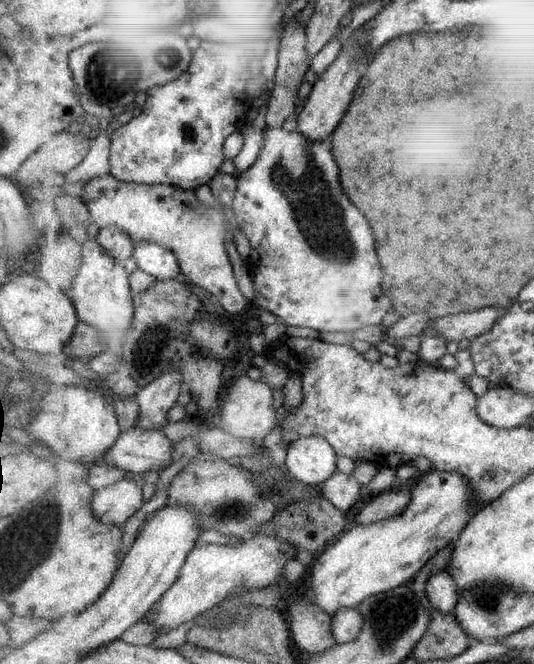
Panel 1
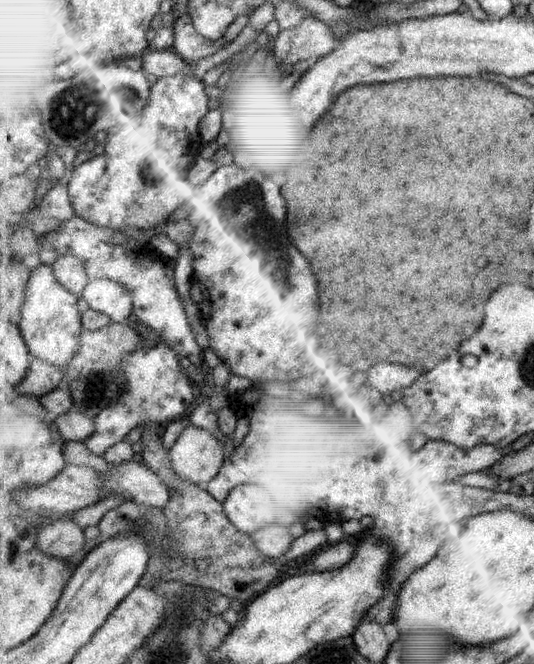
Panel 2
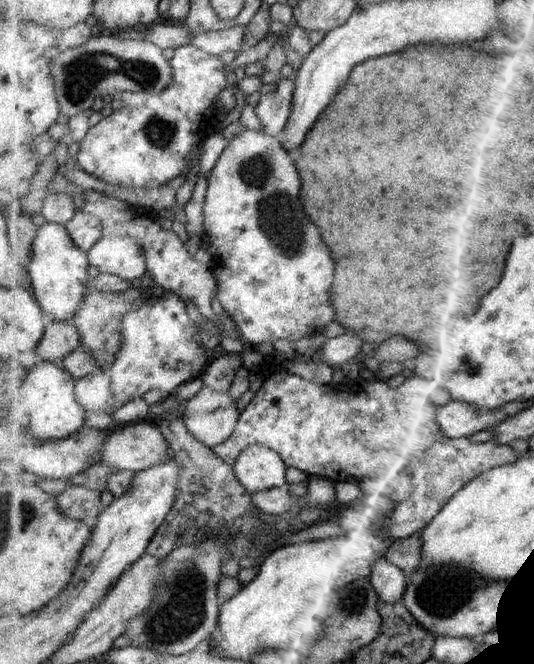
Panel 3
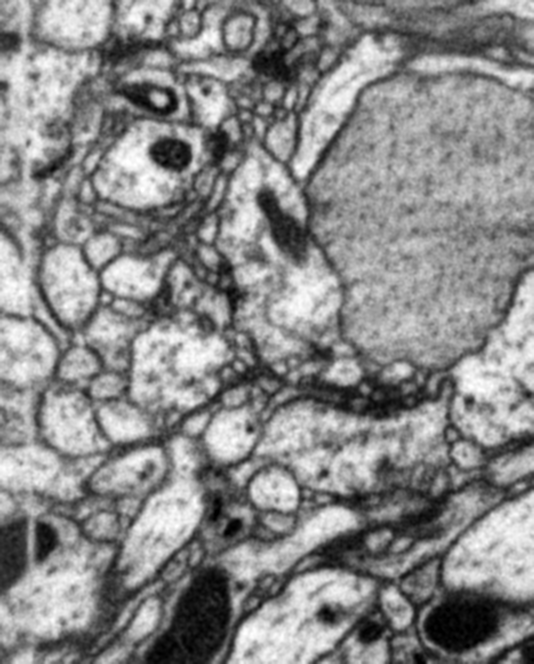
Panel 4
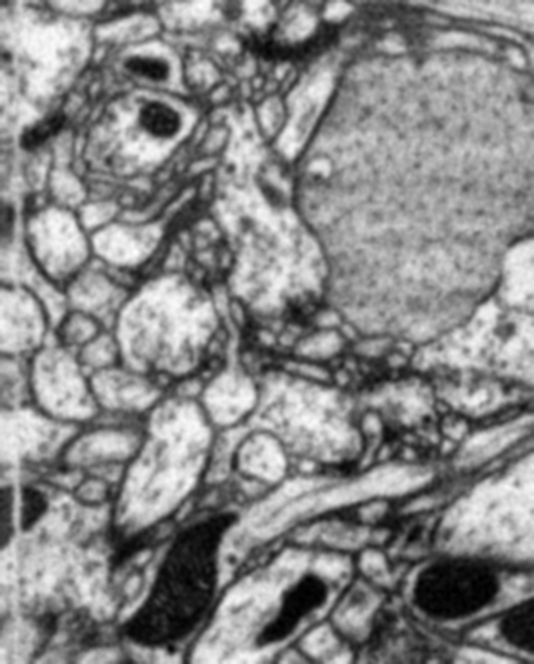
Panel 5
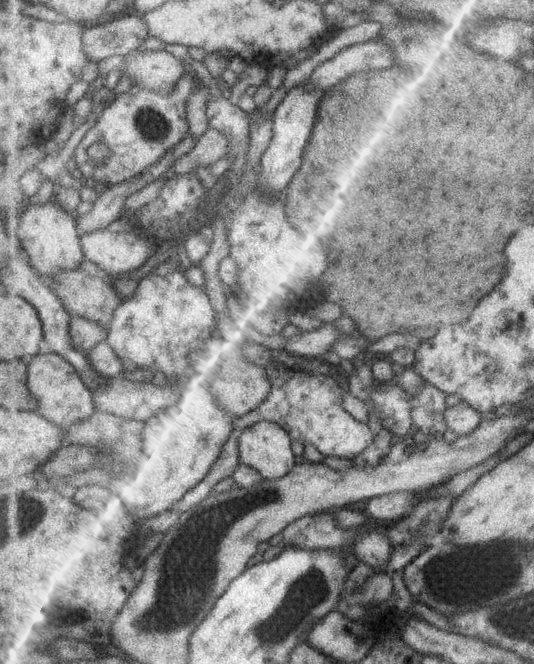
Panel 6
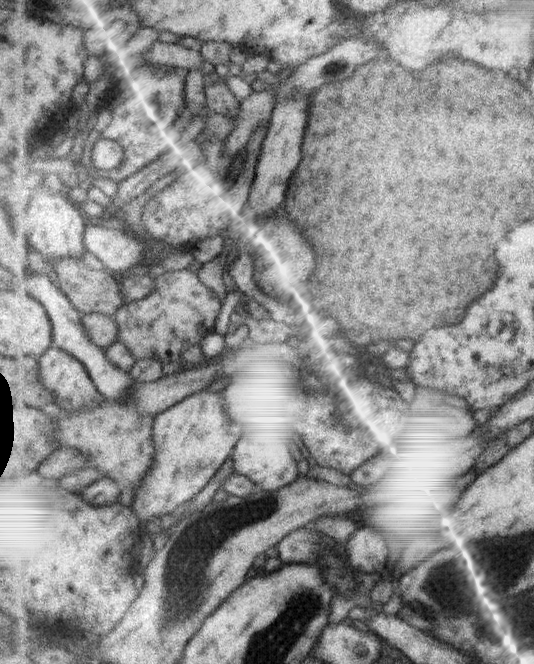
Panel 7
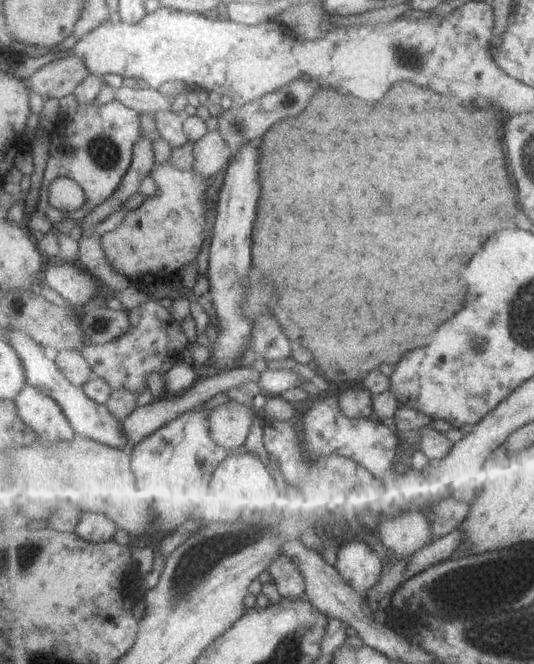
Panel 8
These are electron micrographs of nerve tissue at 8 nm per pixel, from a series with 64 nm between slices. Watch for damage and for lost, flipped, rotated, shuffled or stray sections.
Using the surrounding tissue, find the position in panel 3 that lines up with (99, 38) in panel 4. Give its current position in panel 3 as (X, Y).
(89, 13)

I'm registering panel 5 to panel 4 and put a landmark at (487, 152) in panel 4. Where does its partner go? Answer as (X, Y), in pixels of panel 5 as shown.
(478, 124)

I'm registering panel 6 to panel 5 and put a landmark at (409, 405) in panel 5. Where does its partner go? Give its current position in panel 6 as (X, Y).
(414, 398)

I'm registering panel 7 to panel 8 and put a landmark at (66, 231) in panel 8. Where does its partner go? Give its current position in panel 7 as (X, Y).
(106, 193)

